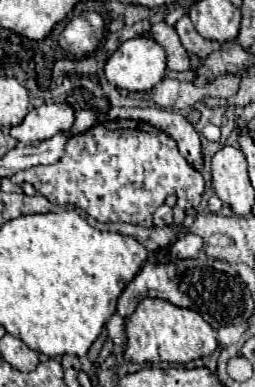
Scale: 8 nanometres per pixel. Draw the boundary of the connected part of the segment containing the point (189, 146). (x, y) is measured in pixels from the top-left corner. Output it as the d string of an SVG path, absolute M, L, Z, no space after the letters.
M110 108L108 112L110 120L116 118L134 118L142 122L150 122L154 128L170 134L176 144L180 154L198 170L202 168L202 152L200 152L200 138L194 126L178 112L168 112L162 108Z

